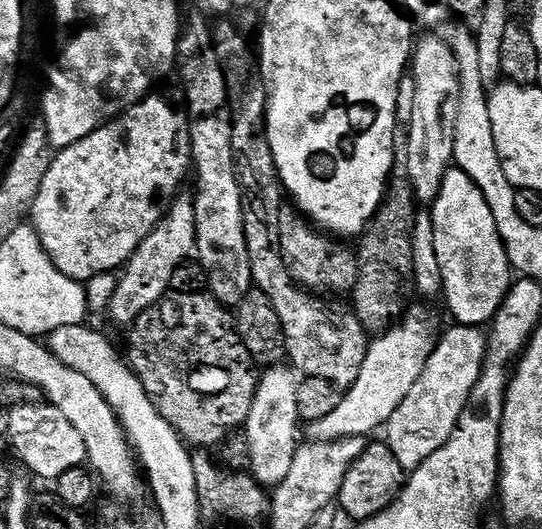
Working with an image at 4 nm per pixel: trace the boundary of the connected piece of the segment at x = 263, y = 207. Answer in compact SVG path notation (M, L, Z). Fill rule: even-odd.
M236 21L218 22L221 23L213 26L213 43L223 68L223 80L227 80L233 117L233 165L237 168L237 183L241 189L243 228L254 287L267 294L267 299L273 302L278 312L285 333L285 351L290 359L293 357L292 365L304 377L319 377L344 392L359 380L359 371L369 351L370 335L348 305L340 306L337 303L340 301L326 300L298 286L289 275L277 239L277 212L282 201L280 198L283 198L283 187L265 131L269 94L261 78L261 64L254 47L253 50L249 47L250 39Z

